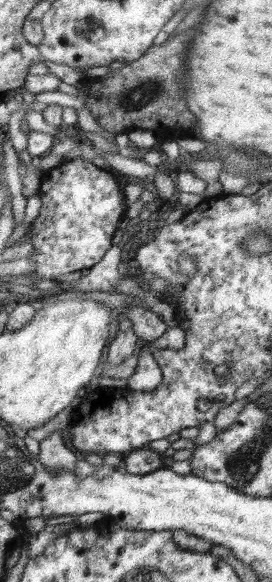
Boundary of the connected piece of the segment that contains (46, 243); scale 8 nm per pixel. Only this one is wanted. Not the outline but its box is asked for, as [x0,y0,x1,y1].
[16,157,127,283]

